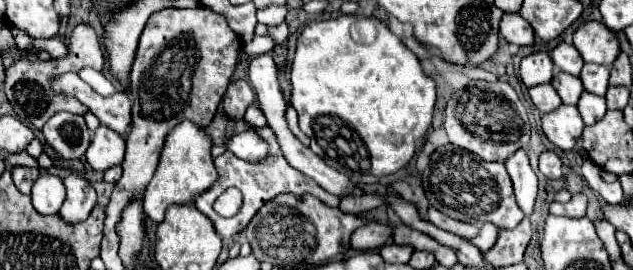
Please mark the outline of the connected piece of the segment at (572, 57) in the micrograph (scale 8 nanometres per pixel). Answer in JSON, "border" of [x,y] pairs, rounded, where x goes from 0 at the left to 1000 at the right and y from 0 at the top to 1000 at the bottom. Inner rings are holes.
{"border":[[[883,159],[874,196],[870,196],[870,219],[874,233],[880,241],[880,256],[893,263],[893,270],[902,270],[902,278],[915,278],[918,248],[921,248],[921,219],[915,204],[915,189],[905,174],[905,167],[896,167],[896,159]]]}

